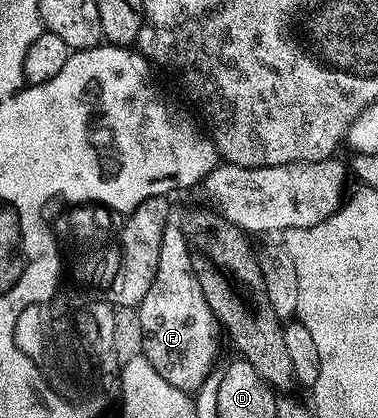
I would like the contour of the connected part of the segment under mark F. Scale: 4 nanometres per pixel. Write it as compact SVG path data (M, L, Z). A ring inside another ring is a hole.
M169 221L166 229L162 233L162 249L158 253L158 273L154 273L154 285L150 285L150 290L146 292L146 297L142 297L138 308L140 314L140 327L145 331L144 347L142 354L148 358L150 365L154 365L154 369L158 369L158 373L162 373L162 377L166 377L166 381L170 381L170 385L174 385L174 389L182 389L189 393L195 393L209 382L208 374L212 371L212 366L216 363L216 358L220 355L220 339L222 343L222 328L220 322L214 317L214 313L210 309L210 305L206 305L206 297L202 297L202 285L198 285L198 277L194 273L194 265L192 258L188 252L188 236L184 234L184 228L179 222Z

